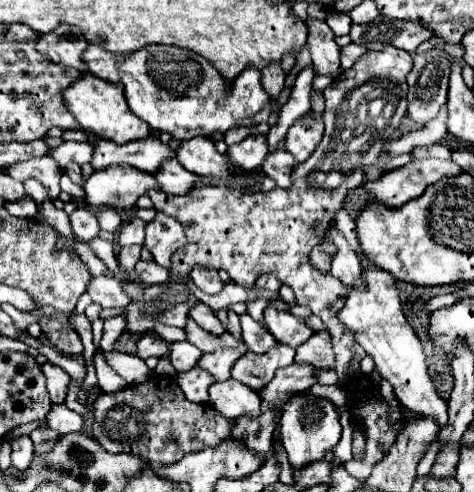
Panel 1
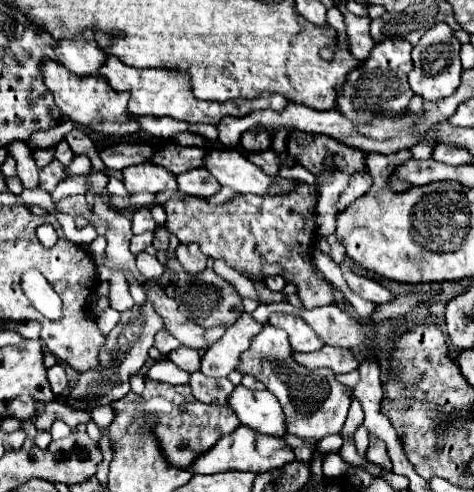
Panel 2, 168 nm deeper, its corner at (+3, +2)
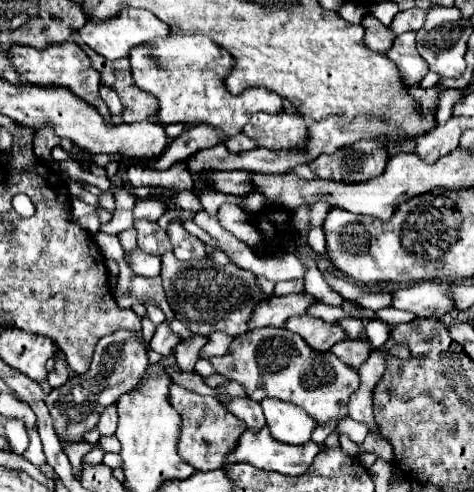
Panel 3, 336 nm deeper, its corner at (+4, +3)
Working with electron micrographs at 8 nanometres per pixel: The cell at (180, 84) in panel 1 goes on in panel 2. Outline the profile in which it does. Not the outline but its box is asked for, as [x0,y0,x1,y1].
[98,57,286,125]

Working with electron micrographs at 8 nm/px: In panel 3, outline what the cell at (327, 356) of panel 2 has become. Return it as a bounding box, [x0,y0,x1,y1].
[331,338,373,368]

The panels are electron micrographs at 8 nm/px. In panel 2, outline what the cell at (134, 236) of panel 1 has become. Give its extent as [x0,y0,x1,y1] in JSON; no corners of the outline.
[132,207,156,235]

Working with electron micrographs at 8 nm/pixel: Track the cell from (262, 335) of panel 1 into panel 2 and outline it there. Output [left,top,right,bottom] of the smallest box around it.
[236,325,350,441]

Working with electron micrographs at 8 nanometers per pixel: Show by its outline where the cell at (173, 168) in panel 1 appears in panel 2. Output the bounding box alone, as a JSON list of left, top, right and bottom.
[178,169,220,197]

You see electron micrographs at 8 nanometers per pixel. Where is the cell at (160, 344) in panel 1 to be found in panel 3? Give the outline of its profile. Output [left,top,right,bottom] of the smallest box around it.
[151,322,181,358]

